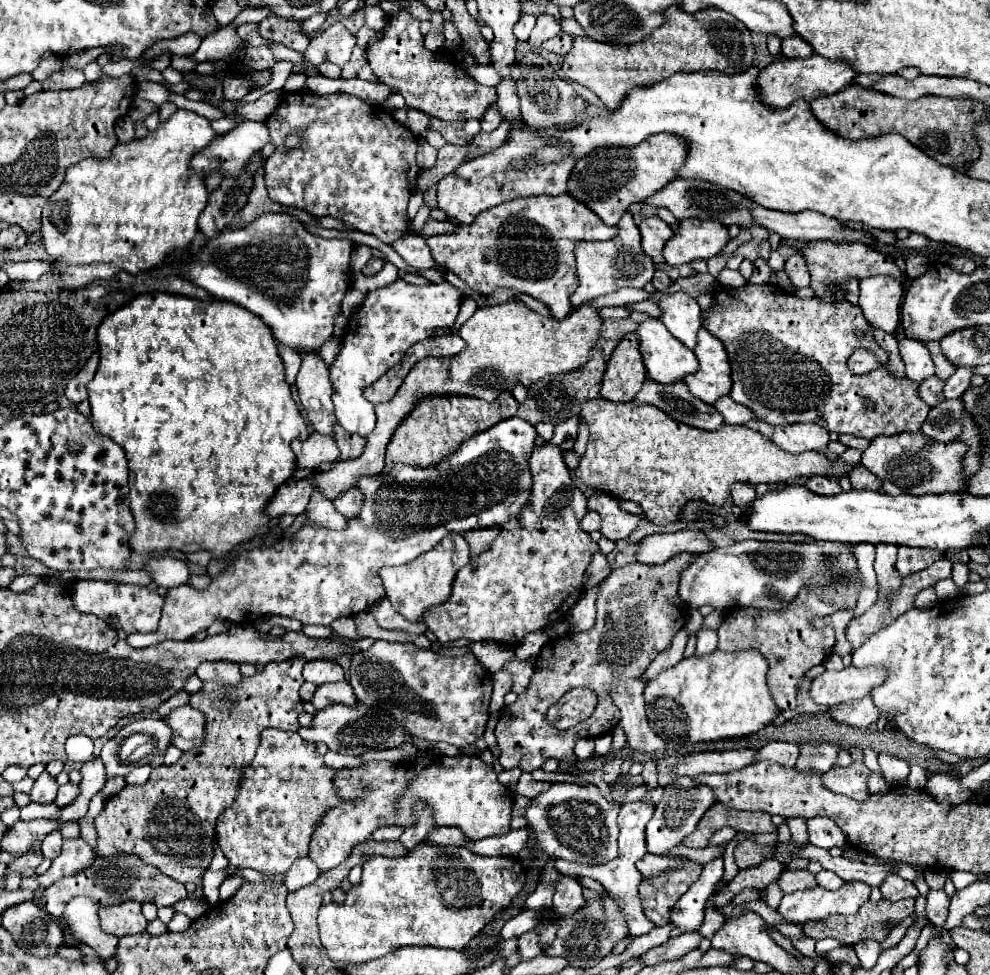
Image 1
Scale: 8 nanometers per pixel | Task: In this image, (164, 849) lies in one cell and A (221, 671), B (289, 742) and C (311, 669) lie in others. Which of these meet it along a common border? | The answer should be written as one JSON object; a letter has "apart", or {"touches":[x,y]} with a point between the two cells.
{"A":{"touches":[224,684]},"B":{"touches":[245,770]},"C":{"touches":[302,671]}}

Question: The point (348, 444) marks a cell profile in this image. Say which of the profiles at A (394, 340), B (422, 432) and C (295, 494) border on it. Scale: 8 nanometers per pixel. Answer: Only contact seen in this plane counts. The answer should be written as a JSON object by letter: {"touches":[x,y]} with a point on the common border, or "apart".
{"A":{"touches":[349,432]},"B":"apart","C":{"touches":[358,455]}}

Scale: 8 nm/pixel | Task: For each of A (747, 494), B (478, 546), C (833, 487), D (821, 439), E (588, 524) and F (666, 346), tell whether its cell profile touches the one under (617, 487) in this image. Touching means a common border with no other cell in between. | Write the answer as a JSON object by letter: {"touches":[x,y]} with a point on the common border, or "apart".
{"A":{"touches":[740,483]},"B":"apart","C":{"touches":[824,475]},"D":{"touches":[790,452]},"E":"apart","F":{"touches":[641,354]}}

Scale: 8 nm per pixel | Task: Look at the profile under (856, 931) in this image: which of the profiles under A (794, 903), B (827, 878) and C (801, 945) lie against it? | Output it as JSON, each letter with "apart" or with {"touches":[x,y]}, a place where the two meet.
{"A":{"touches":[836,914]},"B":"apart","C":{"touches":[810,937]}}

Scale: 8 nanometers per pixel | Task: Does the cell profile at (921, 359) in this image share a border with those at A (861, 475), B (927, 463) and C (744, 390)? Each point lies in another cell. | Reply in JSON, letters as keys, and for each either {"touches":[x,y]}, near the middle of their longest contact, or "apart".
{"A":"apart","B":"apart","C":{"touches":[911,379]}}

